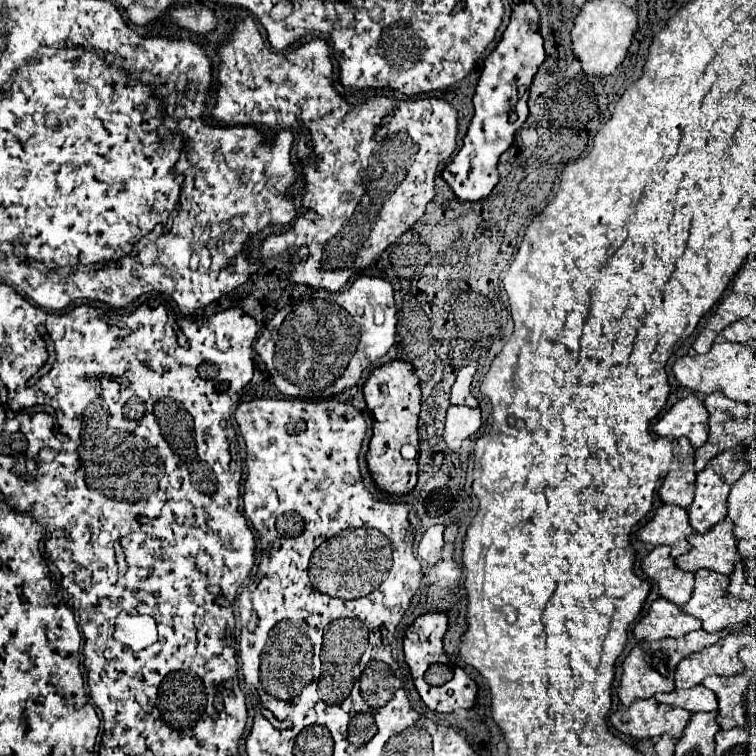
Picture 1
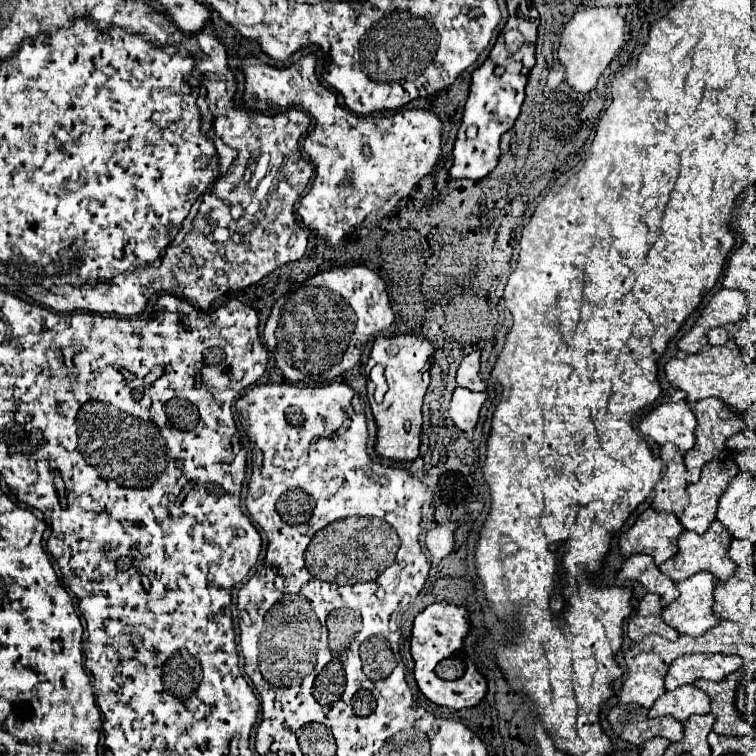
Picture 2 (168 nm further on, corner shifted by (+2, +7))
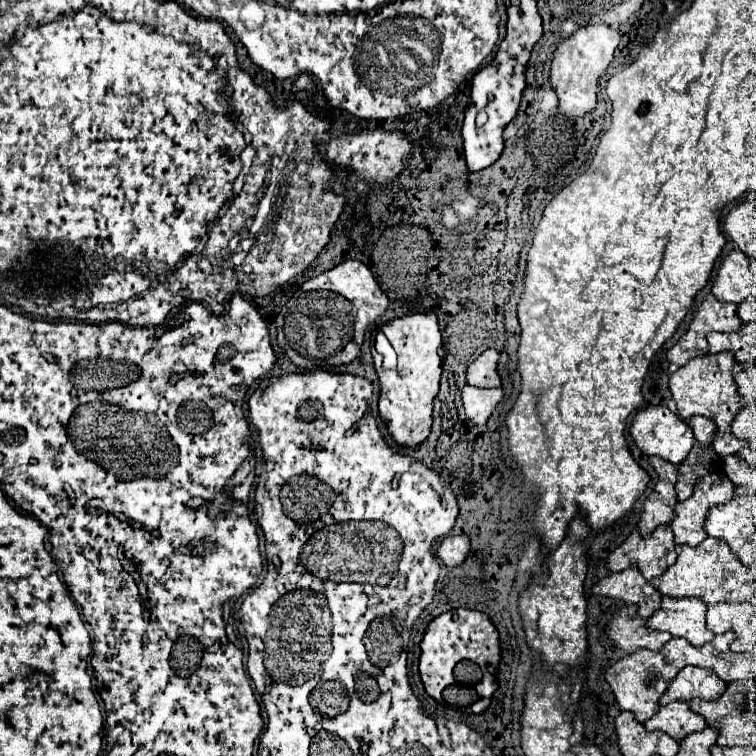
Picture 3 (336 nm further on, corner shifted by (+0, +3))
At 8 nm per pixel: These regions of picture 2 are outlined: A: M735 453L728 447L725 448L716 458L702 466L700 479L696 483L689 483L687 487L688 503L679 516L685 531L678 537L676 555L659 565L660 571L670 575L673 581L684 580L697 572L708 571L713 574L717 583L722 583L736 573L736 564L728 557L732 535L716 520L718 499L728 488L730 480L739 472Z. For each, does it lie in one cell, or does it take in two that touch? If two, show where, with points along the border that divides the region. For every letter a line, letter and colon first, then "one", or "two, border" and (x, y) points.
A: two, border (715, 519), (701, 533), (688, 529), (685, 530)

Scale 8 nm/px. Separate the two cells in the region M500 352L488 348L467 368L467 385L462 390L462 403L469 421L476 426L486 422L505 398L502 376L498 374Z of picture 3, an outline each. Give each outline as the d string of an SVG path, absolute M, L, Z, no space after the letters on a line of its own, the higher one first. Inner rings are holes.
M488 348L482 352L467 368L467 385L487 388L502 387L502 376L498 374L500 352Z
M464 385L462 403L469 421L476 426L486 426L486 422L504 401L504 388L487 388Z

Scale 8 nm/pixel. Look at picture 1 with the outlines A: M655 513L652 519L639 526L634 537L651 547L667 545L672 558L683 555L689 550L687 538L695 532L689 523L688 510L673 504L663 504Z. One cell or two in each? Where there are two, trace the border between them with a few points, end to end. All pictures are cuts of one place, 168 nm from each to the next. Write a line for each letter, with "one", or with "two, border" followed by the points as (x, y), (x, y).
A: one

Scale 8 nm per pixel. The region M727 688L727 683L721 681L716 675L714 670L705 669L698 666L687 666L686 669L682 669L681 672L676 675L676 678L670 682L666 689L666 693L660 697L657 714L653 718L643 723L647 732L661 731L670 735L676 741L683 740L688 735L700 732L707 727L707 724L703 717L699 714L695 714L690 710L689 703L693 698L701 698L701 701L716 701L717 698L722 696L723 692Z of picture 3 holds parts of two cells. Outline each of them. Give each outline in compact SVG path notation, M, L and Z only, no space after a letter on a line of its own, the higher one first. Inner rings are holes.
M687 666L670 682L666 693L660 697L660 707L670 702L682 701L690 703L693 698L701 701L716 701L727 688L727 683L721 681L714 670L698 666Z
M682 701L661 706L657 714L643 725L647 732L661 731L676 741L683 740L688 735L700 732L707 727L704 718L693 713L689 703Z

